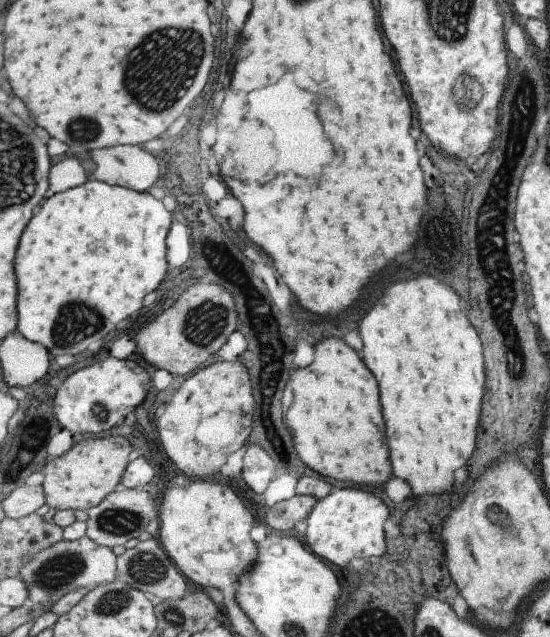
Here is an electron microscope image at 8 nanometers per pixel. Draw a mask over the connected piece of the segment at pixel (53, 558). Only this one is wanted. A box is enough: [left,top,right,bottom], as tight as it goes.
[21,536,119,619]

